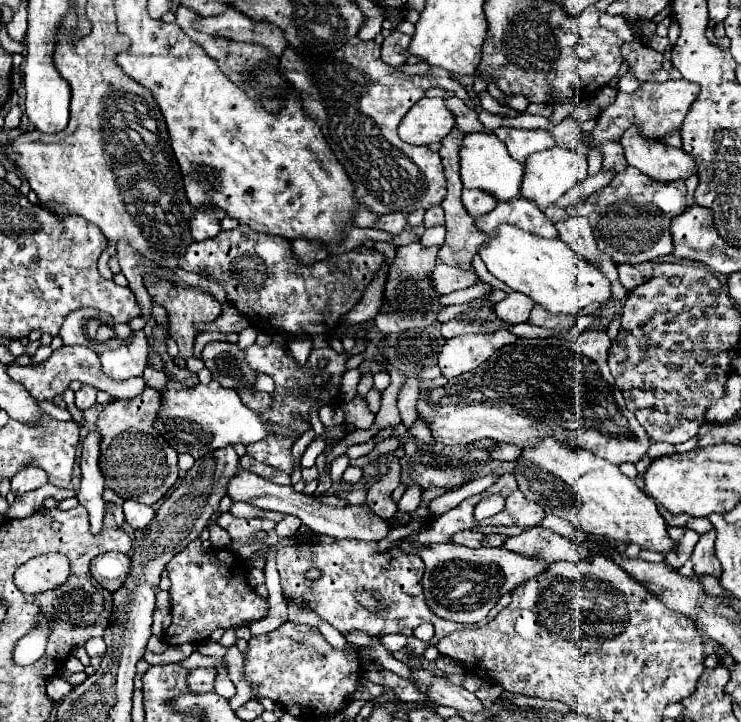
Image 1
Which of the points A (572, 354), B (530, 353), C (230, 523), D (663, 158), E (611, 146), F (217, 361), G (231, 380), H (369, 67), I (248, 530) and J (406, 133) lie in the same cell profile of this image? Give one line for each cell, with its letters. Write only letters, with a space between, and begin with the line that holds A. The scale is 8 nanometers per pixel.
A B
C I
D
E
F G
H
J

